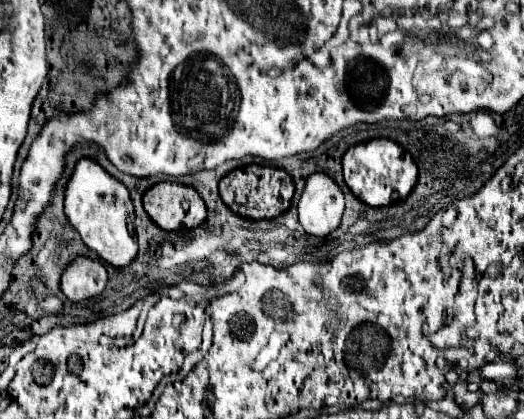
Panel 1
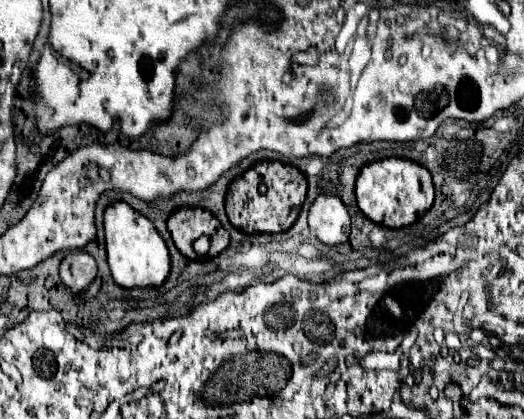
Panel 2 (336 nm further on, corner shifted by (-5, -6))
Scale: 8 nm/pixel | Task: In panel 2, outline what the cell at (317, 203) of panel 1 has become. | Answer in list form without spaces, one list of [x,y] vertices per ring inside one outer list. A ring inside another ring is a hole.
[[[319,194],[309,210],[309,228],[323,244],[339,244],[349,238],[349,212],[337,196]]]

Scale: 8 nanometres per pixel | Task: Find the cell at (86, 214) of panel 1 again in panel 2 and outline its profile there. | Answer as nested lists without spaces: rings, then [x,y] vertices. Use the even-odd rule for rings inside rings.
[[[123,200],[109,204],[105,208],[103,218],[105,218],[103,226],[105,226],[107,260],[115,282],[123,288],[161,286],[169,274],[171,260],[169,260],[169,250],[159,232],[155,230],[155,226]]]

